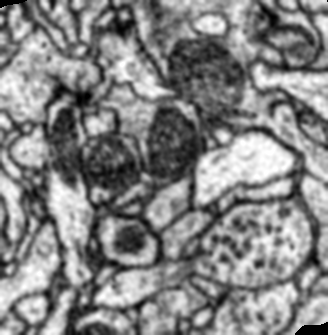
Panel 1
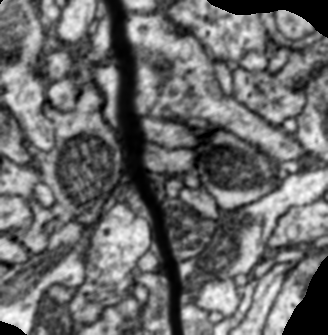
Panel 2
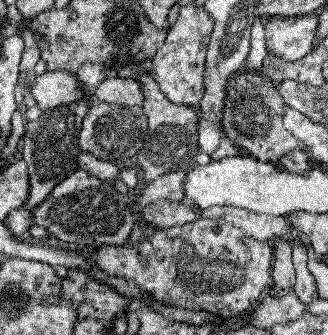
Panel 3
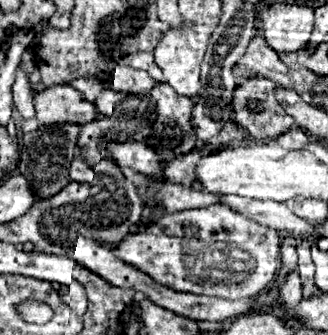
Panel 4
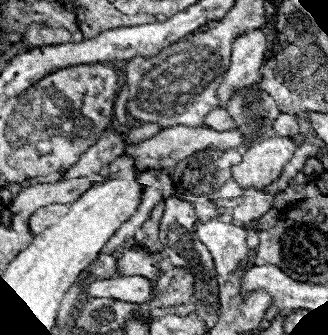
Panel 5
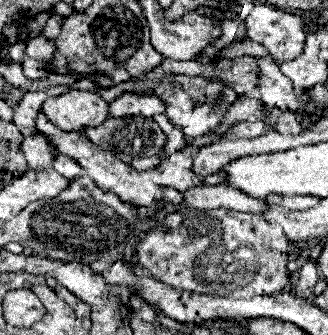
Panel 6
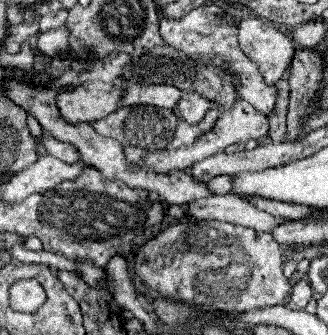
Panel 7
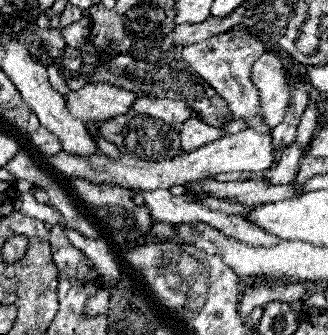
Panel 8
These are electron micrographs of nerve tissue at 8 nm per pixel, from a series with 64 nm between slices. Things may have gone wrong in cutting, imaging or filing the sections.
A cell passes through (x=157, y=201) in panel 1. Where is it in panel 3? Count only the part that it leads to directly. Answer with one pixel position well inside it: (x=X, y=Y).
(x=168, y=187)

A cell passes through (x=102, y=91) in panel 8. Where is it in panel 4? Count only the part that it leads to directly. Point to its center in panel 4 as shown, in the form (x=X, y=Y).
(x=61, y=104)

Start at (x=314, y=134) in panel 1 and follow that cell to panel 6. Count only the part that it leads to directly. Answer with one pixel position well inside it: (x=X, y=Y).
(x=288, y=125)

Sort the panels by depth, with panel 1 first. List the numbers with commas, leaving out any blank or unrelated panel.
1, 2, 3, 4, 5, 6, 7, 8

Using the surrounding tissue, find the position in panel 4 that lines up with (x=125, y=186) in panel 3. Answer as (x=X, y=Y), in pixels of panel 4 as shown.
(x=128, y=173)

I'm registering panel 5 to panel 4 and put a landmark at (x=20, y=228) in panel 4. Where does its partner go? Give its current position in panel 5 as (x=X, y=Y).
(x=224, y=39)

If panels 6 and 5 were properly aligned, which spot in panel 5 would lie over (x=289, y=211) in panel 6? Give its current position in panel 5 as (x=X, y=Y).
(x=55, y=204)

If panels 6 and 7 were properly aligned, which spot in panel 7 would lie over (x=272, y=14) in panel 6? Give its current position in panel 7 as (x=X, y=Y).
(x=266, y=25)

